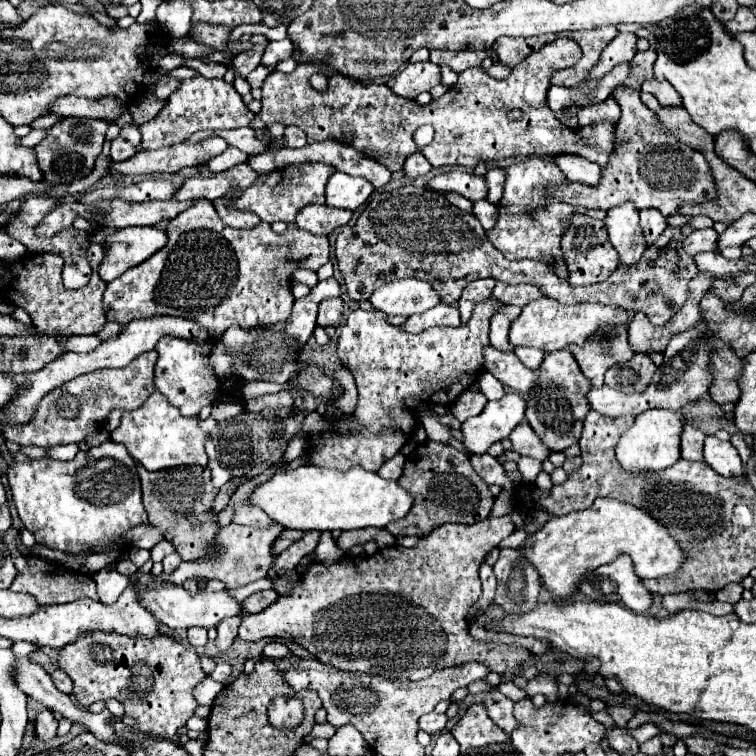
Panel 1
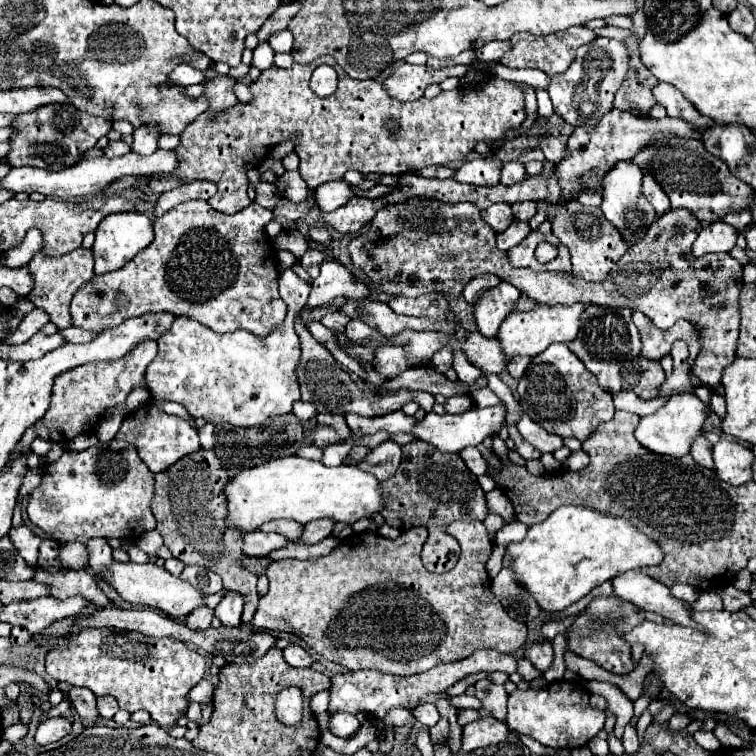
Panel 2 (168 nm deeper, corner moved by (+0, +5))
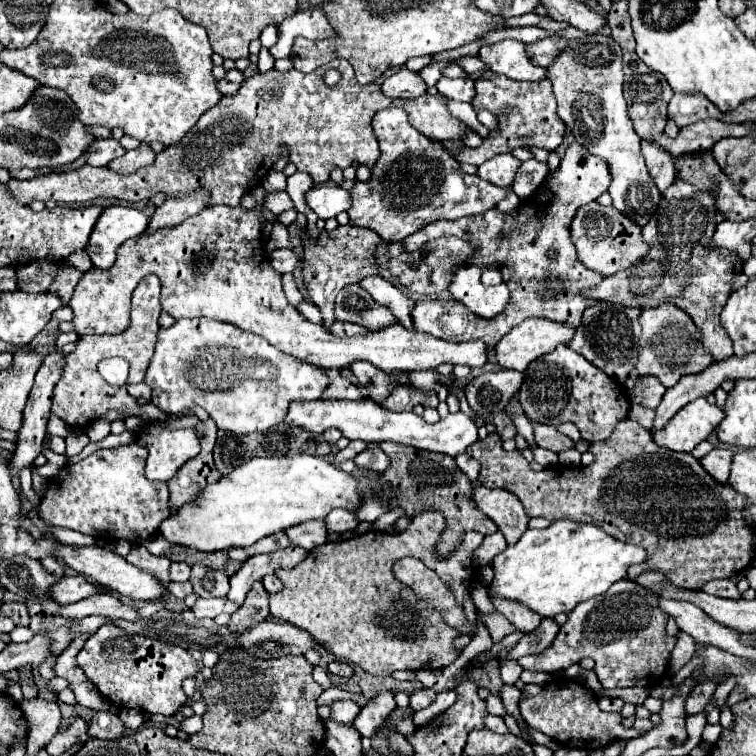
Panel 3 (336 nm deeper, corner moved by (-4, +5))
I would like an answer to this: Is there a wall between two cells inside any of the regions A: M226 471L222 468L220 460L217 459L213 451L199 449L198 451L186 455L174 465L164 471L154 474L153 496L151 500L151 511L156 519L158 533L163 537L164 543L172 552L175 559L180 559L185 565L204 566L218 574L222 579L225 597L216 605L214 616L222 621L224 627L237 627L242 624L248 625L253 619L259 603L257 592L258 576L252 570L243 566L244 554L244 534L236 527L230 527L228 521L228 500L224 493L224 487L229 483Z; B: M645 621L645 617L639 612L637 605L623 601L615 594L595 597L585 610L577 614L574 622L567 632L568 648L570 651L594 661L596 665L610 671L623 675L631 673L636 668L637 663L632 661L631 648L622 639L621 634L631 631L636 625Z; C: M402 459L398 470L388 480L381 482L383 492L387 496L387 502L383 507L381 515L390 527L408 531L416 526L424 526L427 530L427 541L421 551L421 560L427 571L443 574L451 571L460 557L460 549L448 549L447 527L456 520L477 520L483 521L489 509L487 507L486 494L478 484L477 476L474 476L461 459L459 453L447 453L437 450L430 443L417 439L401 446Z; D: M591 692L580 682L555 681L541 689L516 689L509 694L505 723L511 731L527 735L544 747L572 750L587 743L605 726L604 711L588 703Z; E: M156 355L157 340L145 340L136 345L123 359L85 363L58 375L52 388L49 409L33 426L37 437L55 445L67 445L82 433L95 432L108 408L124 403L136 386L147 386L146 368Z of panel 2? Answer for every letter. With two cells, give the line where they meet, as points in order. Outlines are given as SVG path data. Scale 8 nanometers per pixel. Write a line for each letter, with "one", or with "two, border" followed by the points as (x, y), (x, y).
A: two, border (225, 590), (234, 590), (241, 596), (241, 620), (243, 623)
B: one
C: one
D: one
E: one

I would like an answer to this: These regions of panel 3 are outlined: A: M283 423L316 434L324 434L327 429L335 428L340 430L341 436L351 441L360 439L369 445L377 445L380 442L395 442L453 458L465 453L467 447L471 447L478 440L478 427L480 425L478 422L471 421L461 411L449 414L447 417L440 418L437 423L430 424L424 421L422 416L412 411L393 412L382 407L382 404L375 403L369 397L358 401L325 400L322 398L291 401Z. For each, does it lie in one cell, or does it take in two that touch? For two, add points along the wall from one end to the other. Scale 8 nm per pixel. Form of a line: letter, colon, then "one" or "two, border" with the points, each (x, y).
A: one

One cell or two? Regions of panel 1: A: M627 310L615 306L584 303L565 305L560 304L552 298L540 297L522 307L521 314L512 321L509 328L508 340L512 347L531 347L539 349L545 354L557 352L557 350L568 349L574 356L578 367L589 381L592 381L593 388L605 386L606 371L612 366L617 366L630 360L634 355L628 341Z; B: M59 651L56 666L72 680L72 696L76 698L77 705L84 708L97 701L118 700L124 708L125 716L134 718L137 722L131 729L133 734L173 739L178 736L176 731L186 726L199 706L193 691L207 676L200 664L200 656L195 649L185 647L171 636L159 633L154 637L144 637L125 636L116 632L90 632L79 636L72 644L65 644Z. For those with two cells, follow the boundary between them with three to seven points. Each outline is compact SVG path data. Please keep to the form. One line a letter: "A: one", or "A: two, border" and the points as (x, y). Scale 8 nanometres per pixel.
A: two, border (626, 325), (605, 325), (597, 328), (582, 344), (570, 344), (566, 348)
B: one

